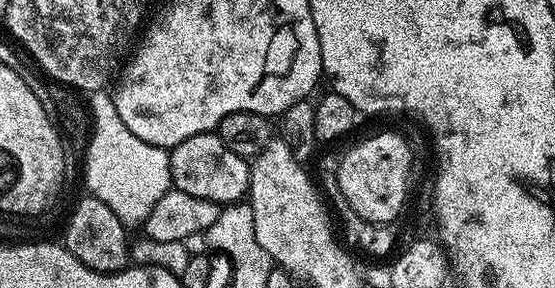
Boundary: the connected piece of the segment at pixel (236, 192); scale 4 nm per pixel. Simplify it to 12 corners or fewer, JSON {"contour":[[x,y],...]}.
{"contour":[[218,132],[170,150],[171,184],[220,207],[248,196],[251,170]]}

